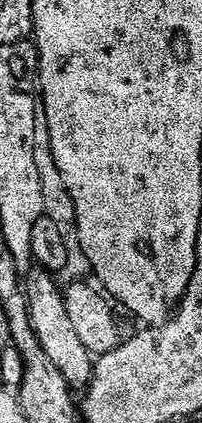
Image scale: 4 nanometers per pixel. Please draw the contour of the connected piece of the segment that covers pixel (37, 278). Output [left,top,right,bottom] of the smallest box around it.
[24,269,96,389]

